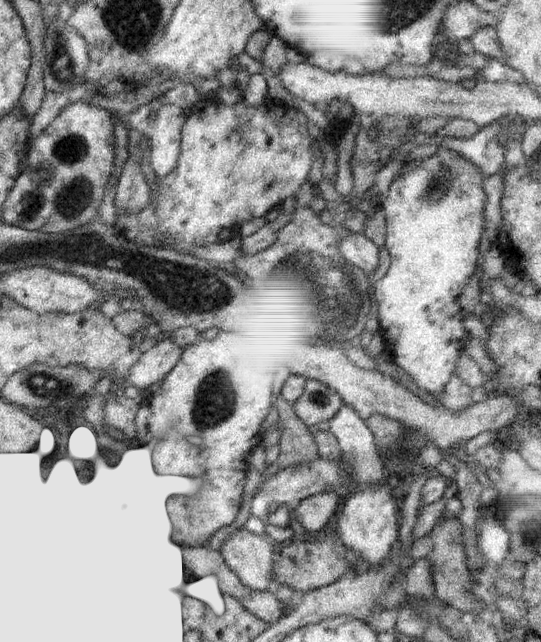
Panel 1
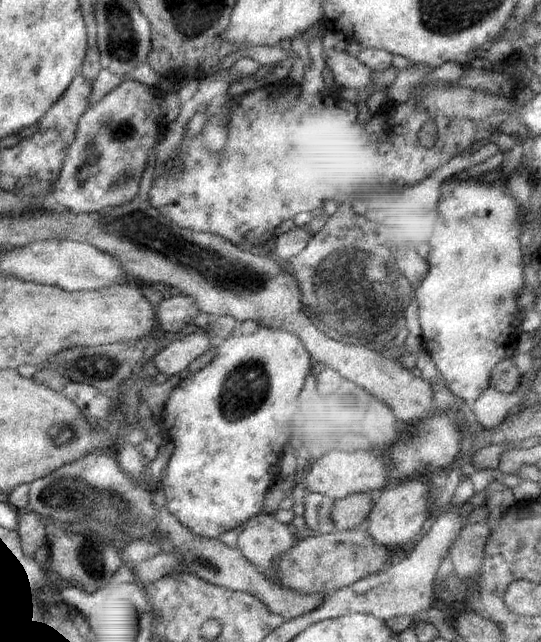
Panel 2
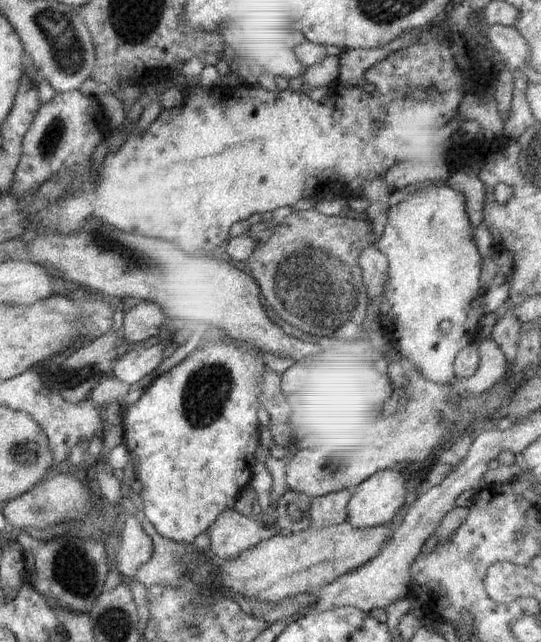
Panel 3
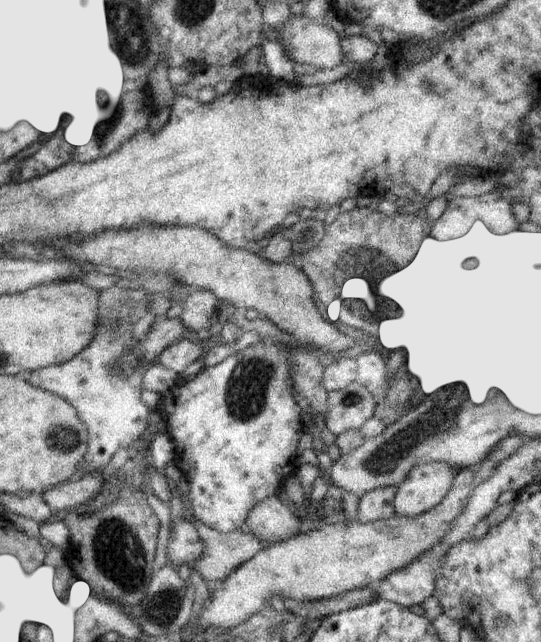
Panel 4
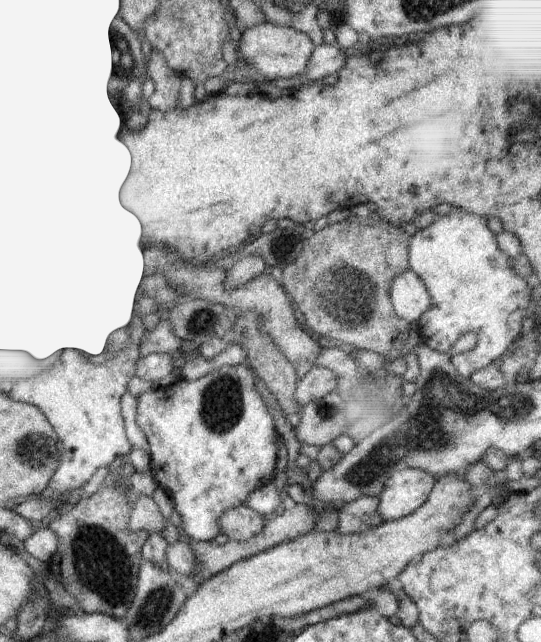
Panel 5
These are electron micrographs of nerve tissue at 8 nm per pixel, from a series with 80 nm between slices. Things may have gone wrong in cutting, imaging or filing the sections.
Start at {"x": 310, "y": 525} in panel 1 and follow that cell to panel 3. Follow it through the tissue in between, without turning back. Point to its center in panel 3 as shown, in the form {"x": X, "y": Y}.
{"x": 330, "y": 510}

